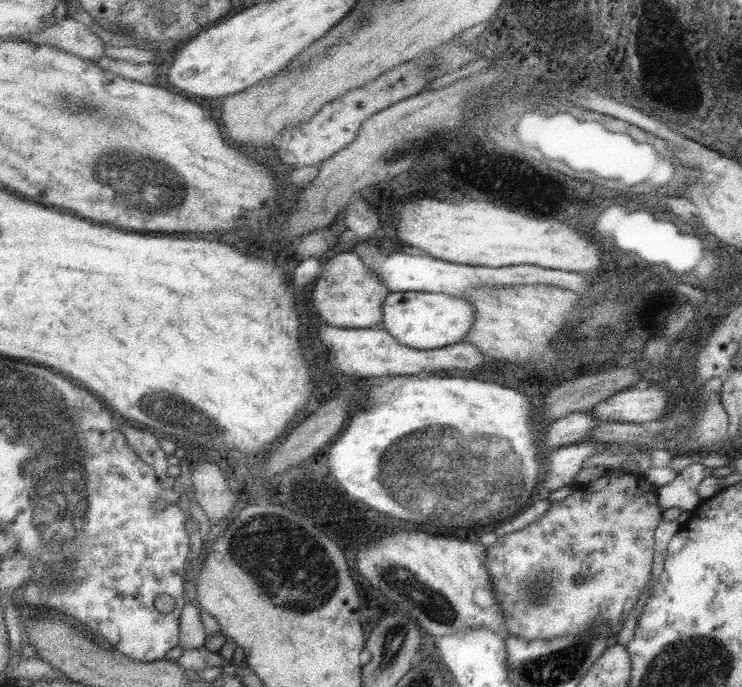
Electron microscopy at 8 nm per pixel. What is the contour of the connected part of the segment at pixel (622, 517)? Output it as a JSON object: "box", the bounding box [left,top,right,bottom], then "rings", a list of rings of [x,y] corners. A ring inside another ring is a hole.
{"box":[484,469,662,646],"rings":[[[605,469],[605,472],[600,477],[579,486],[577,490],[573,490],[563,500],[551,502],[547,512],[522,530],[498,536],[495,544],[485,547],[486,562],[484,564],[486,564],[488,576],[490,576],[491,591],[495,595],[495,601],[501,607],[501,613],[503,613],[503,619],[505,619],[505,631],[507,631],[509,637],[531,641],[560,638],[561,636],[580,636],[593,623],[607,621],[607,624],[605,624],[609,625],[607,631],[611,631],[612,635],[610,637],[610,642],[612,642],[610,646],[617,644],[617,634],[621,630],[629,611],[633,608],[633,604],[637,602],[637,598],[645,590],[652,574],[654,531],[662,519],[662,512],[657,507],[656,490],[655,485],[647,482],[643,473],[631,474],[631,472],[623,472],[623,470]]]}

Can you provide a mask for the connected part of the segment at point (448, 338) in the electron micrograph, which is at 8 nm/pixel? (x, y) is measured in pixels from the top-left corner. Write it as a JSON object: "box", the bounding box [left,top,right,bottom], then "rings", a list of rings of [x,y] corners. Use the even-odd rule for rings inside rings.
{"box":[381,292,475,350],"rings":[[[389,292],[381,304],[381,326],[389,335],[403,346],[415,350],[431,350],[446,347],[447,344],[463,342],[465,334],[471,328],[471,320],[475,320],[475,309],[461,297],[447,296],[441,292]]]}

